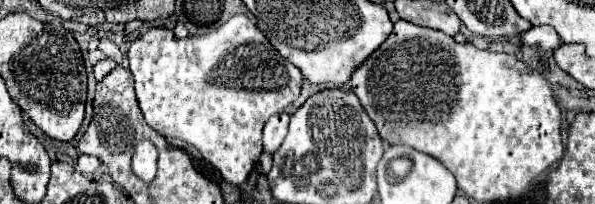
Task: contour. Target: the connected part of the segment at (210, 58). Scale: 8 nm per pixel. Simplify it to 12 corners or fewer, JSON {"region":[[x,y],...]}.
{"region":[[246,16],[130,44],[148,126],[234,186],[304,78]]}

